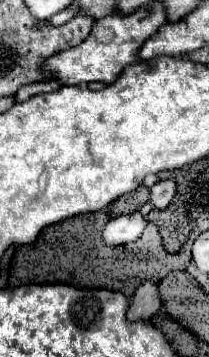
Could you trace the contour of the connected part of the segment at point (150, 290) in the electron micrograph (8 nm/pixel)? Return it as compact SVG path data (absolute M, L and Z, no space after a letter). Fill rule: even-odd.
M147 280L143 286L137 288L131 306L127 310L127 320L129 322L139 322L139 320L151 320L161 308L161 300L157 296L157 284L153 280Z

